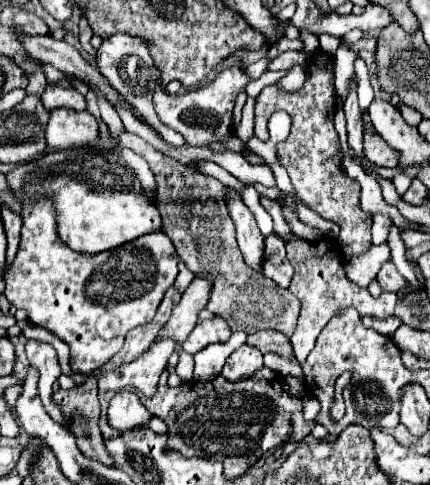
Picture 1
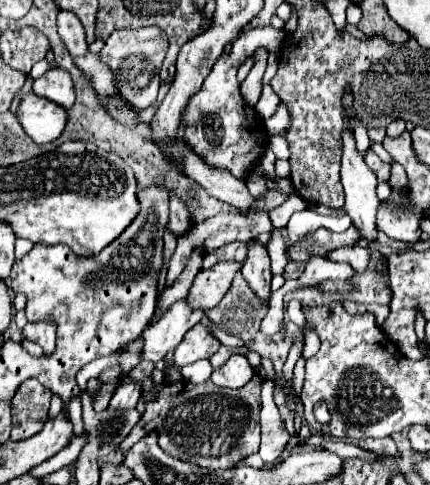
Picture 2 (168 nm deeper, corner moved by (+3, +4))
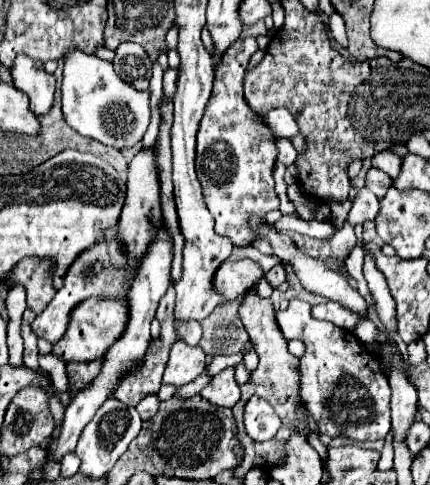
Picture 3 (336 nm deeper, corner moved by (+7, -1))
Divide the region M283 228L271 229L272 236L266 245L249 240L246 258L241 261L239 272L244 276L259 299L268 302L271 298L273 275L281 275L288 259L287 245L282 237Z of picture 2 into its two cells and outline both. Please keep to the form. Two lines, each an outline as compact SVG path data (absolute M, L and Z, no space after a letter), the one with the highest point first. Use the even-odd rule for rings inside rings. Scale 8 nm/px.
M283 228L271 229L272 236L270 236L270 240L265 245L269 252L273 275L281 275L286 268L286 264L291 262L288 259L287 245L284 244L282 231Z
M249 240L246 258L241 261L239 272L244 276L248 285L252 287L259 299L268 302L271 298L271 261L269 252L264 244Z

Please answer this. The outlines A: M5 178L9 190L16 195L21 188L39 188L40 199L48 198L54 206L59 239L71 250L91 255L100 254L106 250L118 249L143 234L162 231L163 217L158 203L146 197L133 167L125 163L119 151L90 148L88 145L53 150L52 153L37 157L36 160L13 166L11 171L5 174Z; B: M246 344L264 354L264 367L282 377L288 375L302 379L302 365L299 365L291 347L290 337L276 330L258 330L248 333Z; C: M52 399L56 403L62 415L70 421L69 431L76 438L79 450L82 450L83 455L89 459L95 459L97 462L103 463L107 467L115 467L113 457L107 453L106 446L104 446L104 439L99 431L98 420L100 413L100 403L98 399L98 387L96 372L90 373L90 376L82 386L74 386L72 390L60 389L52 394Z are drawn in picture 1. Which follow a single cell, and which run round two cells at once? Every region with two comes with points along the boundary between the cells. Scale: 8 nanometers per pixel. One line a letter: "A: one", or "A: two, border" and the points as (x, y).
A: one
B: two, border (264, 355), (272, 352), (294, 359)
C: one

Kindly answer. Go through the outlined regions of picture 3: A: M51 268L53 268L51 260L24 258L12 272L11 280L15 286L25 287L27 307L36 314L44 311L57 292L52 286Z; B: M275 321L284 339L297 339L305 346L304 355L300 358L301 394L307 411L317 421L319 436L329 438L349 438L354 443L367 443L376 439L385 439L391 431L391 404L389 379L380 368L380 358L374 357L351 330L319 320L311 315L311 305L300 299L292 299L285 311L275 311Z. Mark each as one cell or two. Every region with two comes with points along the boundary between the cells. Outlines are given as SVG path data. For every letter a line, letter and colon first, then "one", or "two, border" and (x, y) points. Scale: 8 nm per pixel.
A: one
B: one

